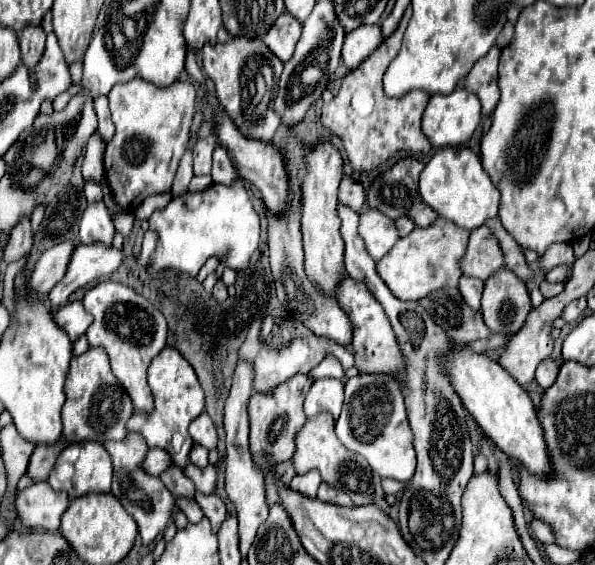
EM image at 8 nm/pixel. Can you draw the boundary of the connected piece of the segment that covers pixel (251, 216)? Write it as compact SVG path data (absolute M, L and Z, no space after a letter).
M237 179L233 185L213 183L205 191L185 193L149 217L149 229L159 235L157 247L151 255L149 273L159 275L165 269L195 277L209 257L217 257L235 271L247 269L251 255L259 247L259 221L253 209L245 181Z

